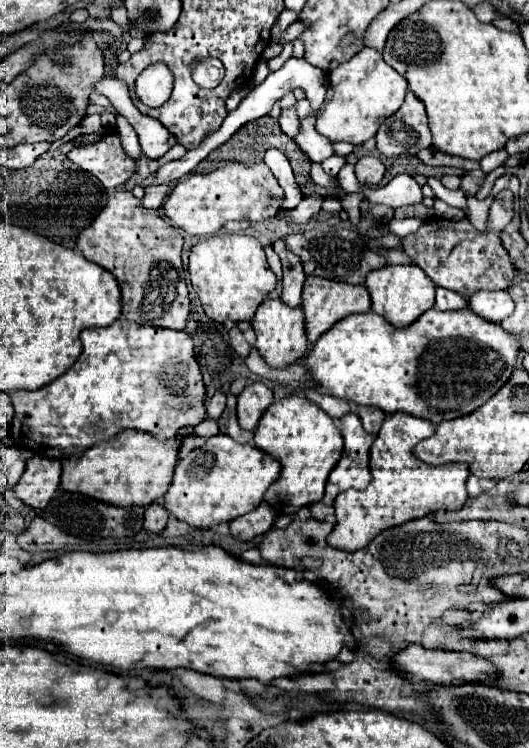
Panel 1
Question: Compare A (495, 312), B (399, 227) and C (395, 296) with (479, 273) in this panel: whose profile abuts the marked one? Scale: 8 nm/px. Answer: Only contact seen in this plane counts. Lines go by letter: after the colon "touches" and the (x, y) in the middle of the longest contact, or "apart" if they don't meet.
A: touches (487, 290)
B: touches (418, 228)
C: touches (425, 273)

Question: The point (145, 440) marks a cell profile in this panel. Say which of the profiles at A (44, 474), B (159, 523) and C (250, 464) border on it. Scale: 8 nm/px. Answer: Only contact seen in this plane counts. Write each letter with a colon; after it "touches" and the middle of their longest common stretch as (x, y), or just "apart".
A: touches (61, 475)
B: touches (152, 502)
C: touches (171, 479)

